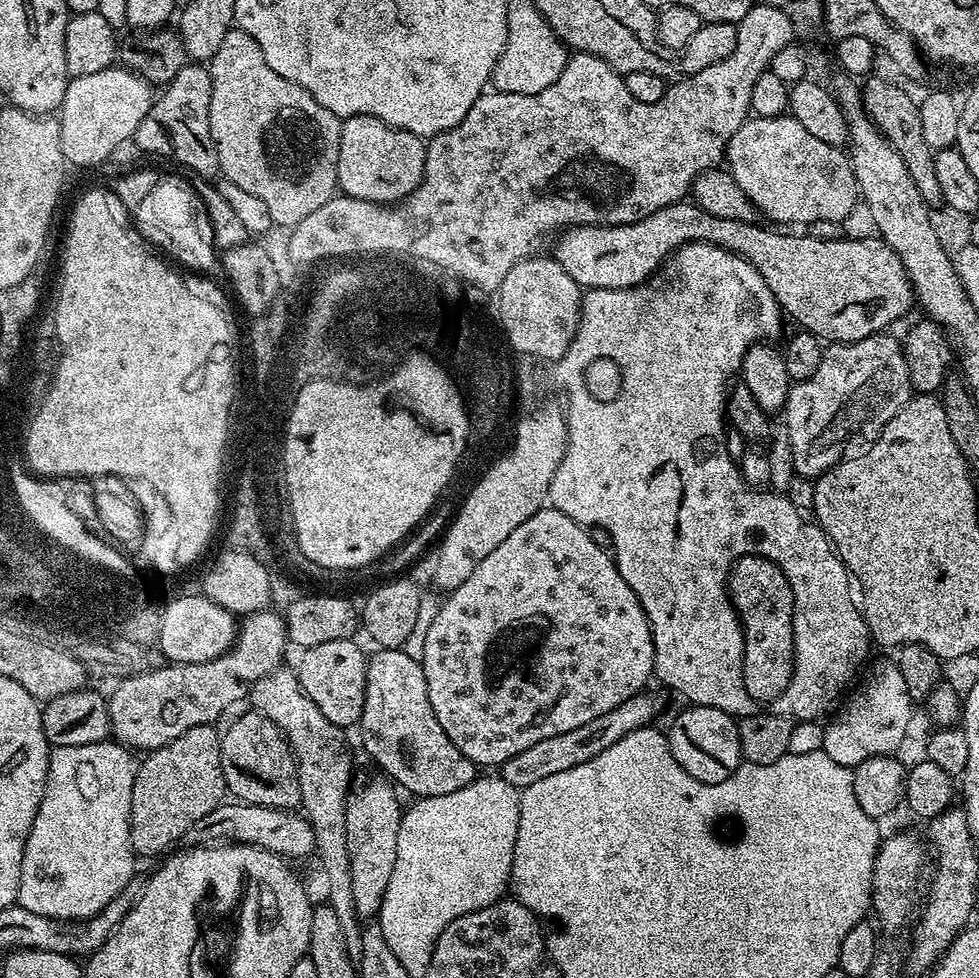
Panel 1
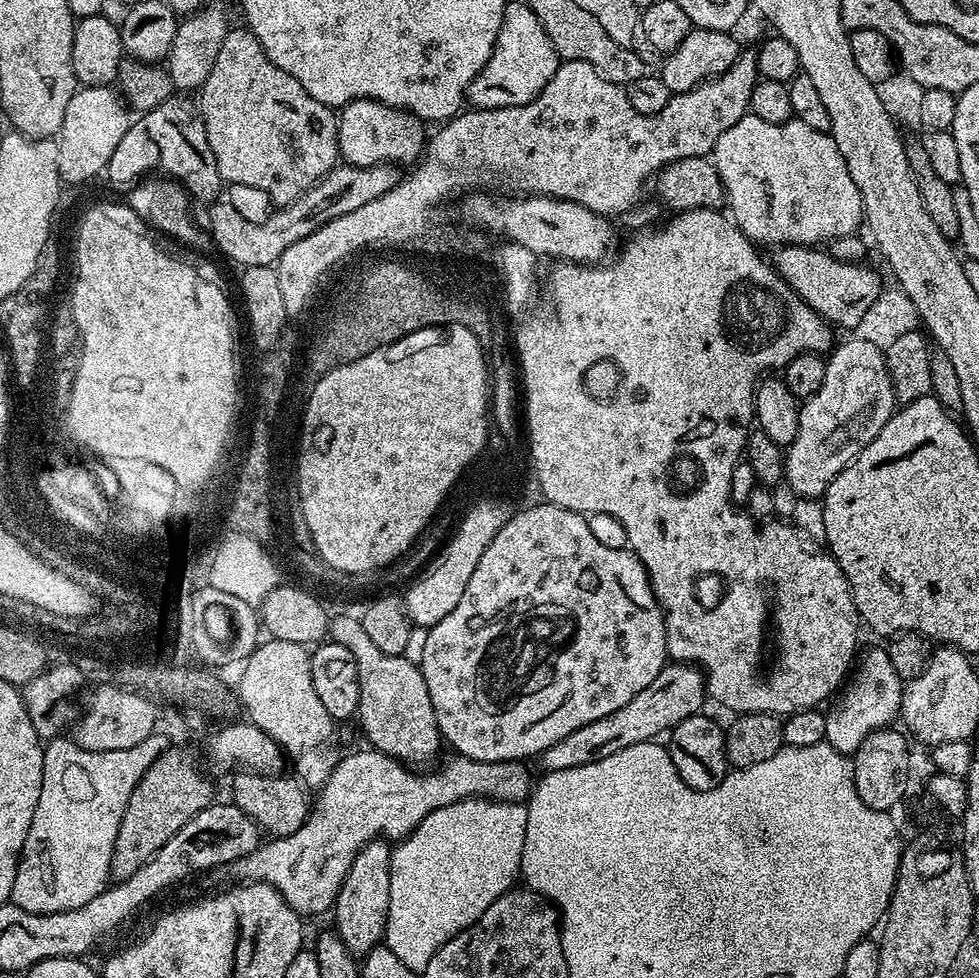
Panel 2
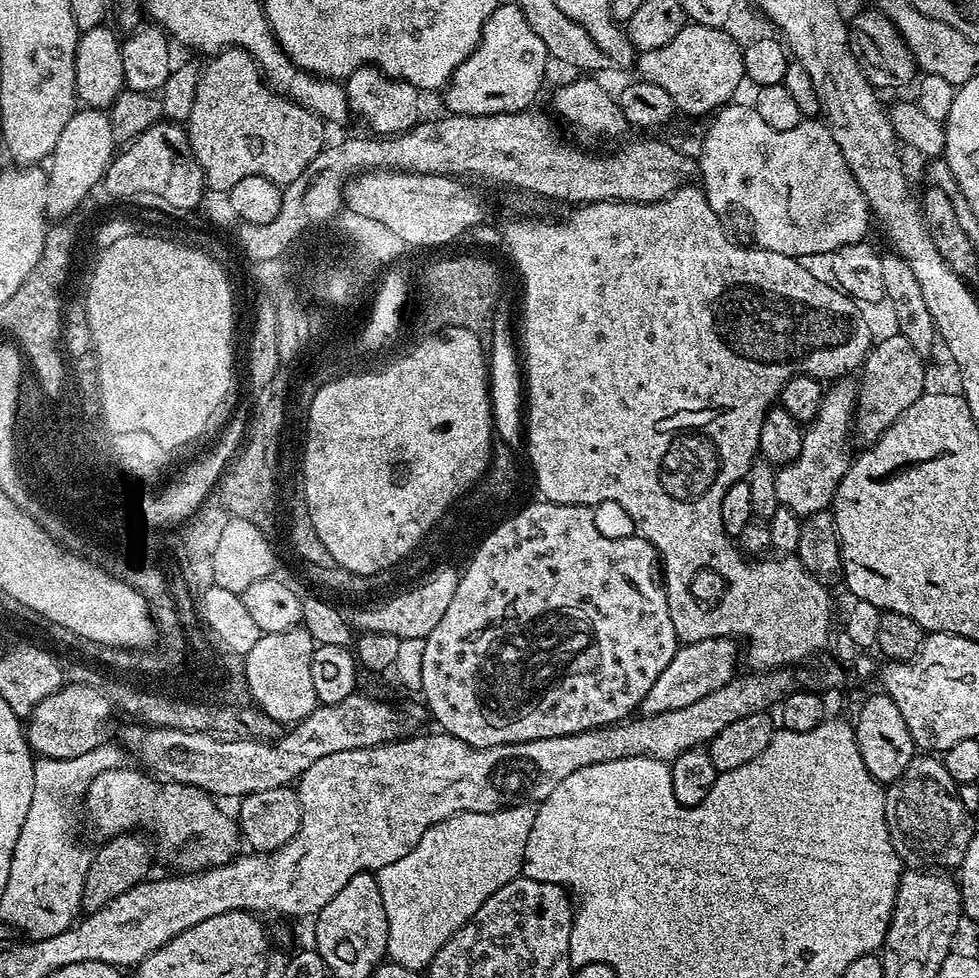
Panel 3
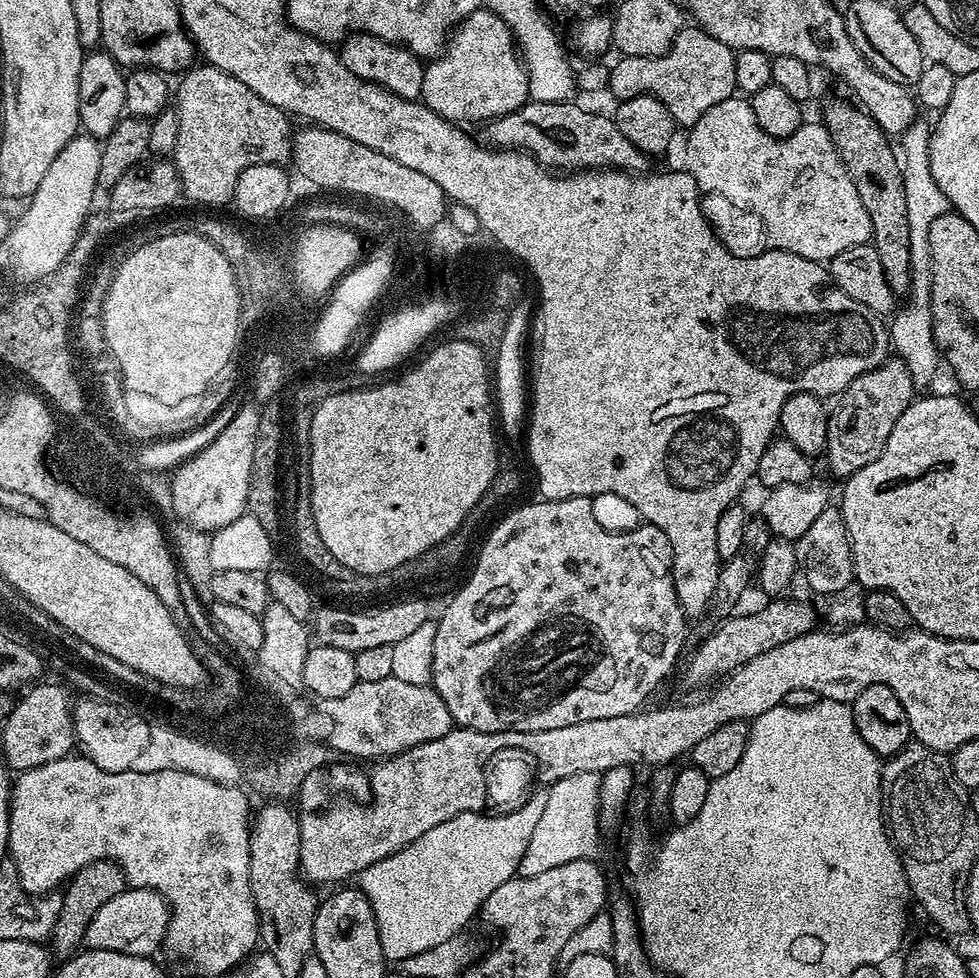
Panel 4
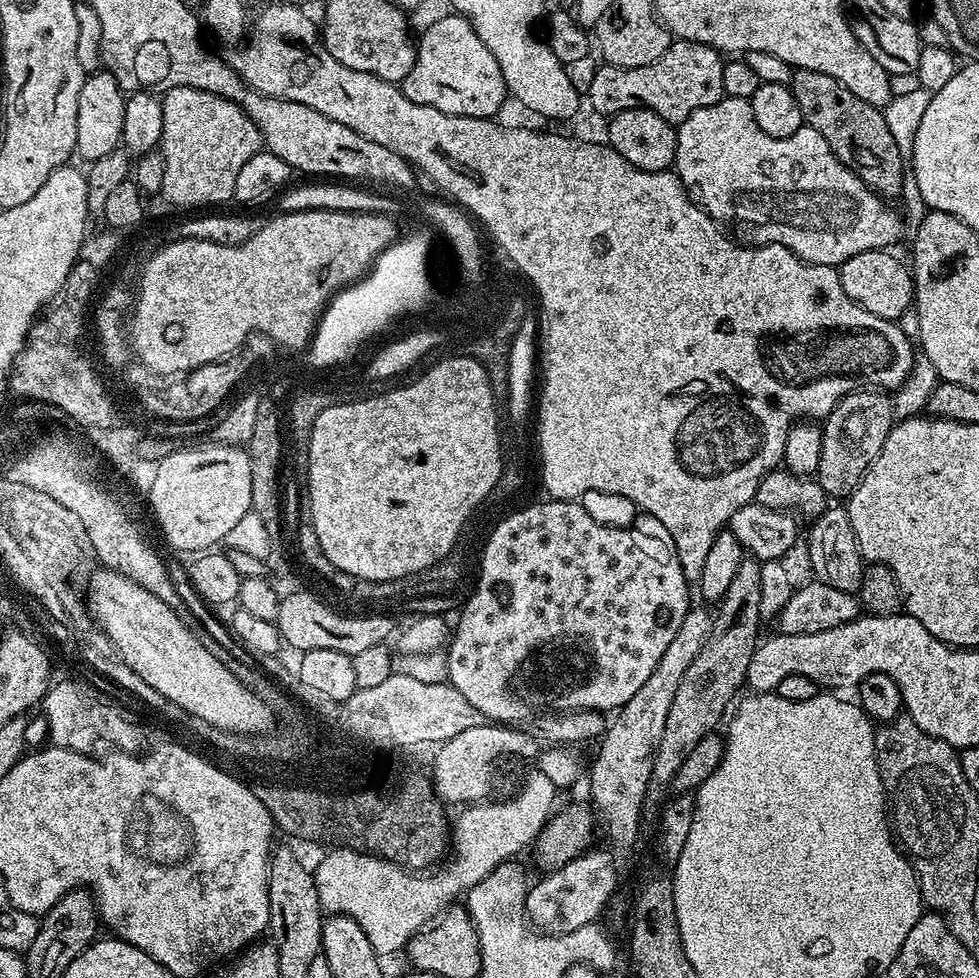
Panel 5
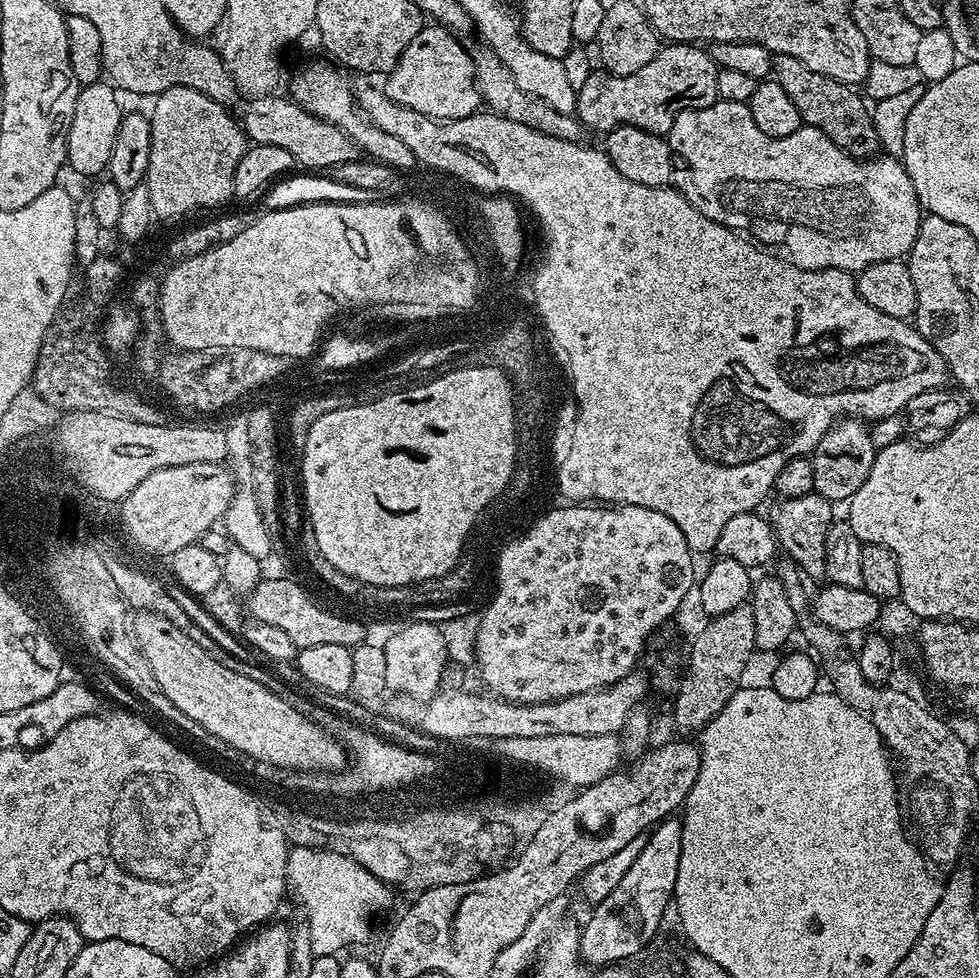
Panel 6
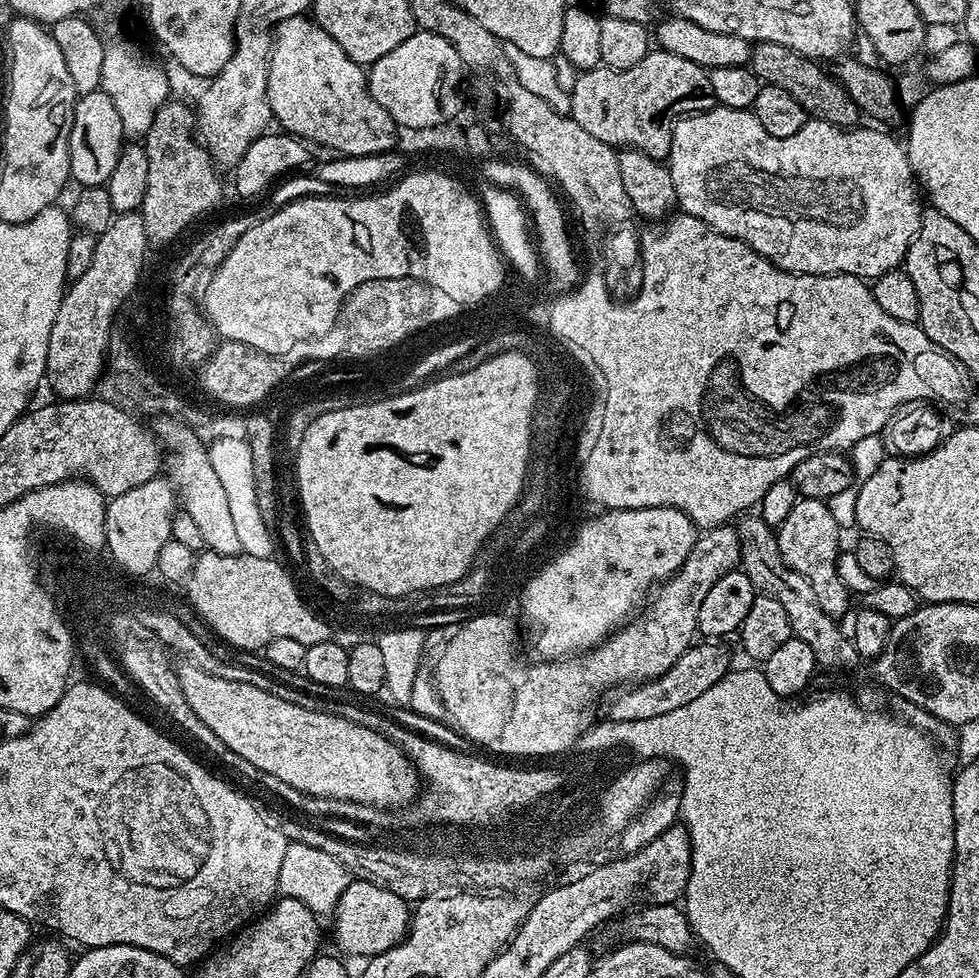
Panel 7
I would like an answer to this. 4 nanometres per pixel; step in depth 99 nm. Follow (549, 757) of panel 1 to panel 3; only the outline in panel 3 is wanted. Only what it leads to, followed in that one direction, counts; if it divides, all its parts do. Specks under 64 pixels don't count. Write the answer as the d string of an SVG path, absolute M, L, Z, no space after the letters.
M719 636L677 647L674 658L670 658L670 666L666 666L666 670L658 674L654 686L646 690L646 698L642 698L639 711L646 716L657 716L670 710L682 710L684 706L706 698L706 694L722 690L722 686L732 681L737 671L736 644L735 639Z

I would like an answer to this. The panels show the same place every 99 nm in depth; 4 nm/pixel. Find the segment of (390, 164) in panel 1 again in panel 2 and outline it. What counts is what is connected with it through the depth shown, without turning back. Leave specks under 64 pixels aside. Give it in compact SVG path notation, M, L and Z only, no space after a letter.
M352 100L339 109L336 121L338 156L345 165L373 167L376 164L415 165L426 147L425 121L413 112L391 108L377 100Z

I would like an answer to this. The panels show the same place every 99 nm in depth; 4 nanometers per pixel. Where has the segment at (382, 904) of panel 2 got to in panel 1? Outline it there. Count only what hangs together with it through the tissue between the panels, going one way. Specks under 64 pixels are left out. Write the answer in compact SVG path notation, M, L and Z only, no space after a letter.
M381 779L368 780L360 789L357 787L349 795L346 806L350 887L354 893L354 911L361 918L379 917L386 885L390 883L390 874L394 874L394 858L398 858L398 826L402 803L396 797L397 789L387 779Z

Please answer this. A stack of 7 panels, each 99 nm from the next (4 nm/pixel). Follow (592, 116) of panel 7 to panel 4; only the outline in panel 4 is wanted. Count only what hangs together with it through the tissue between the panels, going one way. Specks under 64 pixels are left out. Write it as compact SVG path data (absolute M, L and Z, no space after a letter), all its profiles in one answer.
M685 26L678 38L674 38L670 50L660 56L620 56L608 72L608 88L617 101L639 96L658 98L658 102L670 110L677 125L691 126L710 110L710 106L718 106L718 102L729 100L736 92L735 57L734 49L706 34L706 30Z

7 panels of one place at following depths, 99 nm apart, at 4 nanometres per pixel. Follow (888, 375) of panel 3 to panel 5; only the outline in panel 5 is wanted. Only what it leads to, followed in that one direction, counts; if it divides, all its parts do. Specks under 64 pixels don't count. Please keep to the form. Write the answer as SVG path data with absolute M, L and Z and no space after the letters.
M857 390L836 403L835 410L822 424L822 462L818 462L815 474L825 494L830 498L847 498L852 495L882 450L882 442L886 442L893 423L892 400L883 391Z

